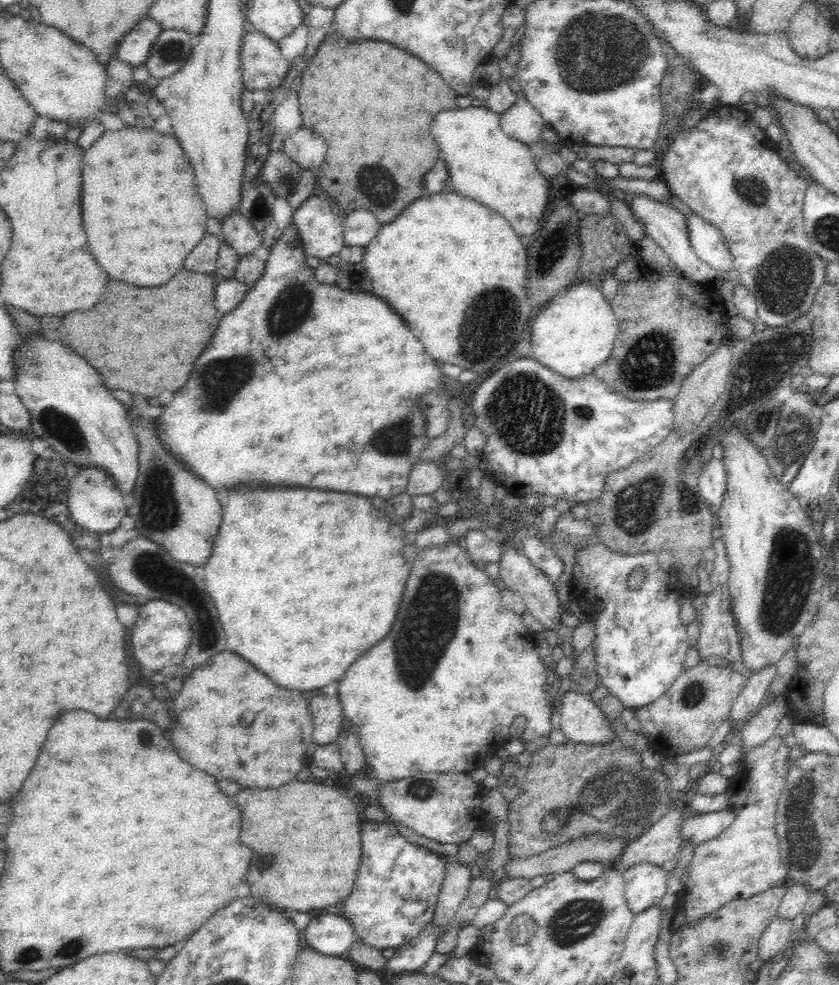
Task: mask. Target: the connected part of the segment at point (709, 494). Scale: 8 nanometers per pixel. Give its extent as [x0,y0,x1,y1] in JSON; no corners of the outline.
[698,458,727,512]

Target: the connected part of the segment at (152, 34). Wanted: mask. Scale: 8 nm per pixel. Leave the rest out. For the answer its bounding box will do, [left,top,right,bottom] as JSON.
[115,18,161,67]

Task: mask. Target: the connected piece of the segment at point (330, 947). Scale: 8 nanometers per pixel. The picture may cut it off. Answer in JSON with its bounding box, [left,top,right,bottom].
[306,911,356,957]

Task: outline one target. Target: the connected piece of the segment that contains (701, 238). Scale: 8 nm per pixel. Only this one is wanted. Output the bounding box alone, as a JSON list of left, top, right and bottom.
[688,213,735,276]

